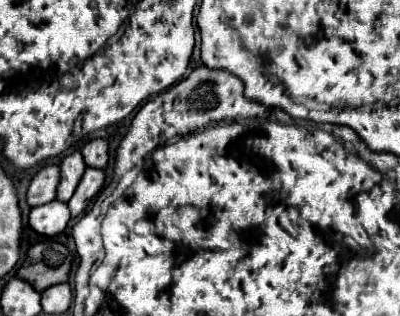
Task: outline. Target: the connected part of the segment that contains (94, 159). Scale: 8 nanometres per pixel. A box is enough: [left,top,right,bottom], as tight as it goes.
[82,139,108,169]

